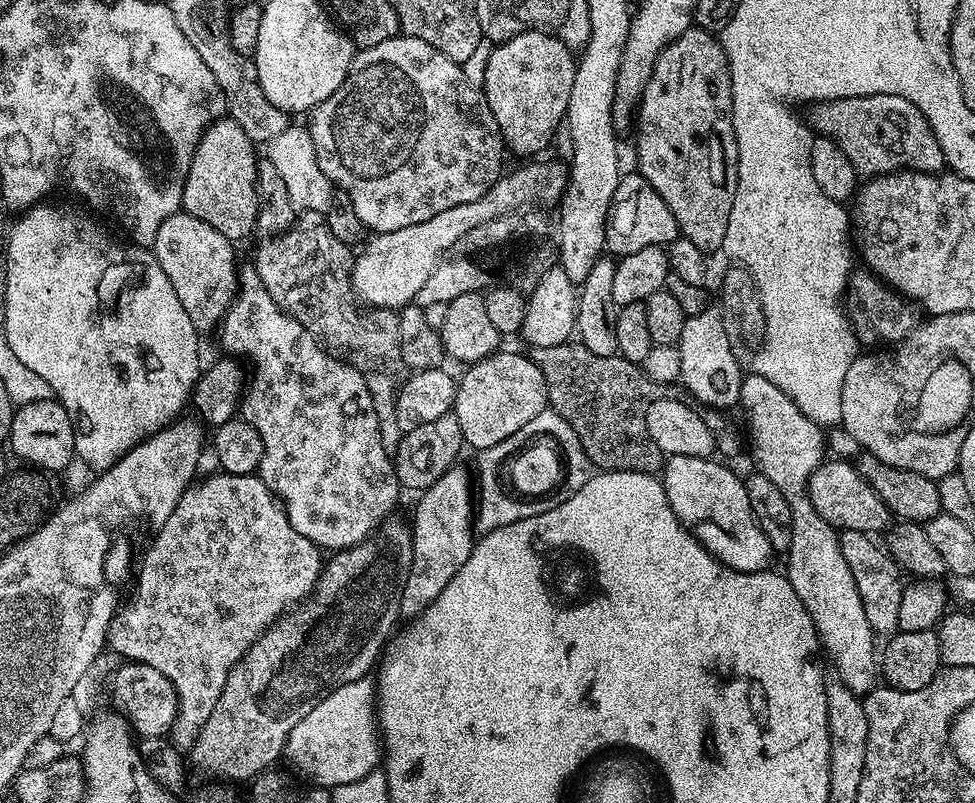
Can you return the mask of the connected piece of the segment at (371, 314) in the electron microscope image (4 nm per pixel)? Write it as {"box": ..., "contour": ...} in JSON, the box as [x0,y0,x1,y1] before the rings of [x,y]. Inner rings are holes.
{"box":[254,211,406,454],"contour":[[[301,211],[284,232],[261,241],[256,248],[254,267],[266,294],[270,294],[283,312],[293,316],[319,344],[324,345],[324,350],[335,360],[354,366],[362,378],[366,378],[366,390],[370,390],[370,402],[374,402],[374,414],[378,414],[378,434],[382,434],[382,446],[390,454],[395,453],[402,435],[396,417],[396,399],[406,372],[398,338],[399,315],[391,308],[373,308],[358,303],[356,291],[352,288],[353,249],[334,238],[323,212]]]}

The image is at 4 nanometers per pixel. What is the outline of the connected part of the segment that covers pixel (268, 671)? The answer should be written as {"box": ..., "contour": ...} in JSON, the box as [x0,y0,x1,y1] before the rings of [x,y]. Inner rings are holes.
{"box":[190,524,412,782],"contour":[[[391,524],[387,525],[387,528],[389,527],[388,533],[380,530],[371,536],[367,536],[363,542],[355,544],[353,548],[342,548],[333,551],[329,555],[332,557],[329,560],[327,557],[326,563],[321,567],[320,577],[312,595],[307,600],[289,608],[284,615],[278,617],[255,640],[250,646],[250,650],[246,650],[244,657],[230,669],[222,694],[218,698],[218,702],[214,702],[214,710],[210,710],[210,718],[206,718],[198,738],[192,743],[190,749],[190,755],[192,755],[192,760],[196,763],[198,771],[205,772],[208,776],[217,776],[220,779],[217,781],[220,782],[232,782],[228,780],[245,780],[245,782],[248,782],[259,776],[260,773],[269,771],[275,765],[272,763],[276,759],[279,761],[283,757],[284,744],[288,740],[290,730],[294,730],[294,726],[298,726],[298,722],[302,722],[302,718],[306,718],[306,714],[310,714],[310,710],[314,710],[314,706],[318,706],[318,702],[322,702],[322,698],[326,698],[326,694],[338,690],[338,686],[342,686],[346,682],[360,680],[363,676],[369,675],[373,671],[374,665],[381,659],[382,653],[385,651],[386,645],[389,643],[390,637],[397,627],[397,625],[395,626],[396,620],[399,621],[401,619],[400,599],[402,598],[402,590],[406,586],[406,578],[410,574],[410,566],[412,565],[411,527],[404,525],[403,528],[400,524]]]}

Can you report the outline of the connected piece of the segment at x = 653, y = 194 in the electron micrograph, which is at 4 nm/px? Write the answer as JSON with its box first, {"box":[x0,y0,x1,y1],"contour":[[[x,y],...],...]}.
{"box":[605,171,680,257],"contour":[[[639,171],[621,175],[618,190],[614,190],[614,198],[610,202],[610,210],[606,218],[605,249],[613,257],[635,254],[638,250],[646,250],[646,246],[667,246],[680,236],[678,222],[674,222],[674,214],[670,214],[670,206],[662,202],[658,190],[646,182]]]}

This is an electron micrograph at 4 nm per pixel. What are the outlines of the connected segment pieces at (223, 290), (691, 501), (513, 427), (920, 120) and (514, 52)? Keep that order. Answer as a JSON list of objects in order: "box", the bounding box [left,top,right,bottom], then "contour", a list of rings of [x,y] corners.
[{"box":[150,210,238,334],"contour":[[[181,210],[158,226],[156,241],[150,248],[156,253],[160,269],[166,278],[170,278],[170,286],[174,286],[178,302],[182,302],[182,310],[190,314],[190,322],[194,322],[197,333],[204,334],[211,328],[213,331],[223,320],[238,287],[238,263],[232,249],[235,248],[233,241],[218,234],[218,230],[208,222],[202,222],[202,218],[194,218]]]},{"box":[662,456,774,572],"contour":[[[668,456],[662,469],[666,498],[676,517],[690,529],[696,541],[727,568],[733,568],[735,572],[767,572],[773,567],[772,556],[774,557],[770,538],[762,534],[762,526],[758,526],[754,510],[750,510],[750,498],[746,498],[744,480],[736,477],[726,465],[719,462],[724,463],[707,456]]]},{"box":[454,350,548,449],"contour":[[[497,350],[477,364],[467,365],[463,369],[464,377],[459,377],[454,411],[469,449],[498,446],[510,434],[518,434],[530,418],[538,418],[548,404],[546,378],[542,378],[542,370],[538,370],[531,355],[504,351]]]},{"box":[806,94,945,177],"contour":[[[895,94],[824,98],[813,103],[807,112],[806,120],[811,131],[816,136],[825,136],[838,142],[846,158],[854,162],[854,170],[861,177],[885,176],[905,170],[936,174],[945,167],[942,146],[930,122],[914,103]]]},{"box":[482,32,577,158],"contour":[[[523,32],[493,47],[482,91],[509,153],[526,156],[522,158],[539,157],[536,155],[551,142],[552,135],[559,128],[561,131],[577,63],[573,49],[548,32]]]}]

